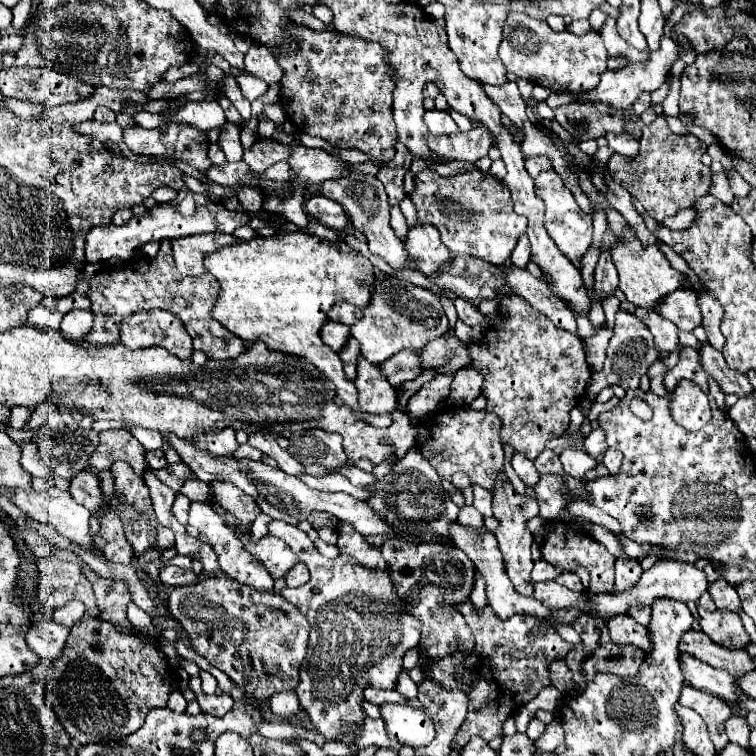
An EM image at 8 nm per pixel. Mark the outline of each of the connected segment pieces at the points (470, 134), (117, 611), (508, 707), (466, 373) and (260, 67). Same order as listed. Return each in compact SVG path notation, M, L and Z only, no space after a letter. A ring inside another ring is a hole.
M474 124L468 132L456 132L456 136L426 136L426 142L432 150L432 154L440 162L452 162L452 160L464 160L464 162L476 162L484 156L488 156L488 150L492 146L492 136L482 124Z
M88 566L82 568L82 574L90 580L90 584L94 588L98 608L100 608L100 616L104 620L114 622L118 626L118 630L122 630L122 632L134 632L132 624L126 618L126 604L130 602L128 584L124 580L102 578L94 570L90 570Z
M470 600L464 604L456 604L456 610L464 616L466 624L472 628L472 636L476 640L476 648L472 652L452 652L452 656L446 656L444 660L434 660L430 666L424 668L424 676L430 680L436 680L442 688L462 688L462 692L468 694L468 714L456 732L452 740L452 750L460 752L472 736L480 736L482 740L490 742L496 736L502 736L502 724L506 718L514 716L514 712L520 710L520 706L528 704L532 698L538 696L538 692L546 686L550 686L550 664L554 660L564 660L560 656L562 652L568 654L572 644L564 642L554 628L544 624L542 618L530 616L530 614L516 614L512 620L500 620L492 608L478 610ZM536 630L542 630L540 634L532 634ZM470 656L478 656L476 668L466 668L464 660ZM456 674L472 674L472 686L464 686L462 682L456 682ZM482 678L490 680L494 684L494 692L488 696L484 690L476 692L476 680Z
M470 366L460 368L454 374L450 398L446 402L450 406L470 406L470 402L480 396L482 382L484 382L484 376L478 370L470 368Z
M252 44L252 48L244 56L244 68L240 72L248 72L260 80L264 80L268 86L280 82L282 68L276 64L272 52L260 44Z

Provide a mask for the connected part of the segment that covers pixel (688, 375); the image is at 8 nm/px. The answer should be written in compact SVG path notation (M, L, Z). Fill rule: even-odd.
M682 348L678 364L672 370L668 370L668 374L666 374L668 392L672 392L672 388L676 388L676 384L682 378L696 382L704 390L704 394L710 396L710 392L708 392L708 374L704 372L704 368L700 368L700 354L694 348Z

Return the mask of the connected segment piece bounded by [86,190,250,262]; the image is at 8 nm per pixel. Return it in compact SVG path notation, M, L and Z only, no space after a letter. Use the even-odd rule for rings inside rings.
M180 190L170 202L154 204L150 210L146 210L144 214L132 216L122 226L116 226L110 222L110 224L92 228L86 236L86 262L104 262L110 258L118 258L118 260L126 262L126 260L132 260L136 248L142 248L150 240L162 242L166 238L172 240L172 238L184 238L184 236L204 234L204 232L232 234L238 226L246 226L248 220L250 218L246 214L226 210L220 202L214 202L204 194Z

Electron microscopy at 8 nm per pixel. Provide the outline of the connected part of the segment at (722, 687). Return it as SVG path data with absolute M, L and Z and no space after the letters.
M680 654L680 668L688 686L716 694L728 704L740 706L740 688L734 676L728 676L728 672L712 668L690 654Z

